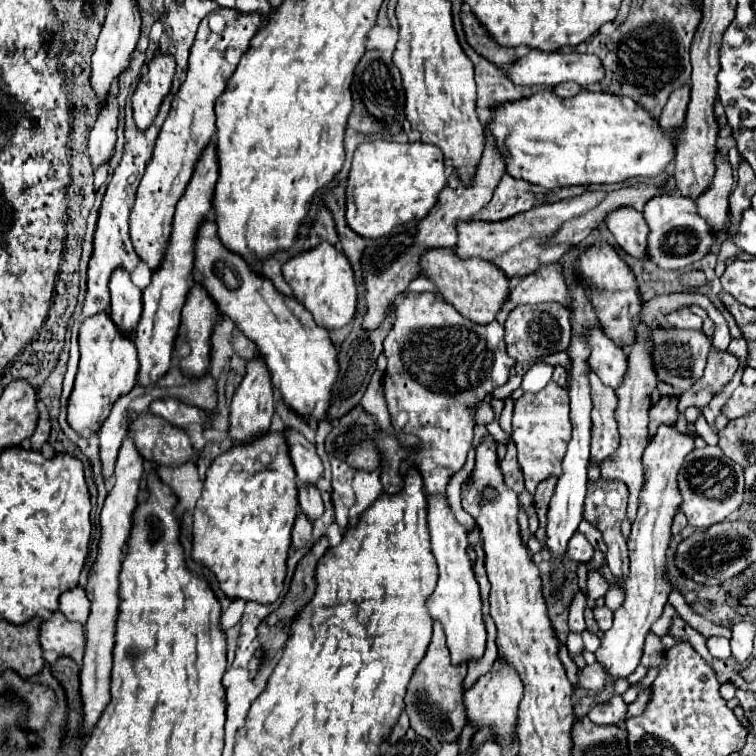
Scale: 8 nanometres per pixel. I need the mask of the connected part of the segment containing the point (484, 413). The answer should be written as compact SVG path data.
M481 401L481 403L479 403L479 405L475 405L473 409L475 409L475 421L477 421L477 423L489 425L491 421L495 421L495 413L493 413L493 409L491 409L491 405L489 405L489 403Z

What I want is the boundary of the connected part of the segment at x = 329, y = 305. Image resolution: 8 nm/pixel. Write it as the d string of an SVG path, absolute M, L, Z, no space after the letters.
M317 245L283 265L283 277L293 289L295 299L313 315L315 323L325 329L339 329L349 325L357 309L357 283L353 269L335 245Z

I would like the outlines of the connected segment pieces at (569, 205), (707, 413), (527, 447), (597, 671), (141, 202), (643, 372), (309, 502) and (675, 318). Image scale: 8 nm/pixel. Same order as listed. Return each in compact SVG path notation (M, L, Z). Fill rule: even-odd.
M639 183L639 185L617 189L617 191L589 191L571 201L541 205L531 211L519 213L515 217L497 221L497 223L483 223L483 221L459 223L457 255L461 259L479 257L479 259L491 261L495 267L499 267L507 275L507 279L525 277L525 275L535 273L539 267L557 263L557 259L567 249L581 243L589 235L591 229L603 223L609 211L621 205L643 209L643 205L657 193L659 193L659 187Z
M745 363L743 367L739 367L737 369L733 379L725 385L723 392L720 395L715 396L712 401L710 401L710 403L702 409L702 414L709 426L713 429L715 427L715 419L720 414L723 404L725 404L731 397L731 394L735 390L736 386L740 385L745 367L747 367L747 363Z
M551 381L539 393L523 393L523 397L519 401L515 401L513 441L517 445L519 467L521 467L523 475L525 475L525 489L529 493L535 491L539 481L547 479L549 475L559 475L561 473L561 459L565 455L569 439L571 439L571 421L569 421L569 391L567 391L567 387L561 387L555 381Z
M593 663L593 665L587 665L583 671L579 671L579 685L589 689L591 693L597 693L599 689L603 691L605 685L609 681L609 673L603 665L599 663Z
M225 7L217 9L217 13L221 13L227 23L225 31L213 33L207 25L207 17L201 21L195 43L191 47L187 77L181 83L181 89L175 95L171 111L161 127L153 157L145 169L145 175L137 189L135 207L131 211L131 219L129 219L131 241L135 245L135 251L139 251L139 257L143 257L143 261L151 269L159 265L159 261L163 259L163 249L171 233L171 219L175 213L175 205L193 175L199 155L205 151L205 147L211 143L215 135L215 111L213 111L215 101L219 93L223 93L223 85L227 83L227 77L231 77L231 73L235 71L241 53L247 51L251 37L261 25L259 15L255 13L243 15L239 11L225 9Z
M647 327L635 341L631 353L629 353L629 367L627 373L617 389L617 397L619 397L619 409L615 411L615 419L619 421L619 433L621 433L621 445L619 445L619 453L615 453L615 457L609 457L607 461L603 461L601 467L601 479L619 479L629 487L629 511L627 511L627 519L633 523L635 515L637 515L637 507L639 507L639 493L643 489L645 483L645 475L643 475L643 461L641 455L645 451L645 447L649 445L651 437L649 437L649 409L651 409L651 393L657 387L659 379L655 373L655 365L653 365L653 349L655 349L655 341L651 337L653 329Z
M299 485L299 507L301 513L305 513L311 521L319 519L323 515L323 501L319 495L319 489L313 485Z
M679 309L675 313L667 315L667 323L675 329L693 329L693 331L701 331L701 319L697 315L693 315L689 309Z

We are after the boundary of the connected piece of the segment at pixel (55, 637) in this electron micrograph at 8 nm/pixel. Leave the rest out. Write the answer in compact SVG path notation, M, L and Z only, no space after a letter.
M55 611L53 617L41 625L39 641L45 651L71 657L73 651L85 649L85 631L81 623L69 621L61 611Z

